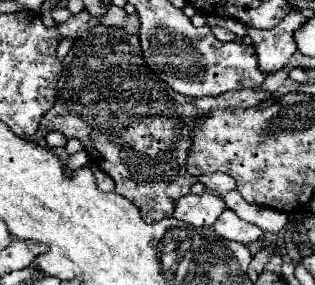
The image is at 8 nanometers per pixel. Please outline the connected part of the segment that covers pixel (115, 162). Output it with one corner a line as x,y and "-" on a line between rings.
94,26
72,42
72,48
64,60
64,72
58,80
56,102
42,116
40,124
48,132
62,132
66,138
80,140
92,164
96,164
116,182
116,194
130,198
130,202
138,206
143,220
151,224
173,217
174,202
186,196
192,184
198,182
198,178
186,170
186,158
192,148
192,134
206,112
218,108
252,108
266,98
266,92
256,92
250,88
240,92
226,92
216,98
180,96
156,74
152,74
142,58
136,36
128,36
122,30

